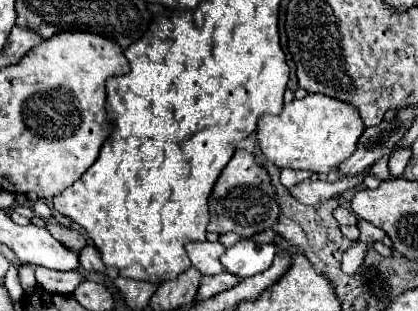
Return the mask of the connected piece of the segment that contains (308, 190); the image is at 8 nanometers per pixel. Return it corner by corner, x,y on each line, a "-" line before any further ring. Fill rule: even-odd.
366,174
358,176
358,178
344,178
338,182
322,182
322,180
304,180
298,182
290,188
290,194
300,200
302,204
320,204
334,197
334,194
342,194
344,190
348,190
350,186
358,186
362,182

